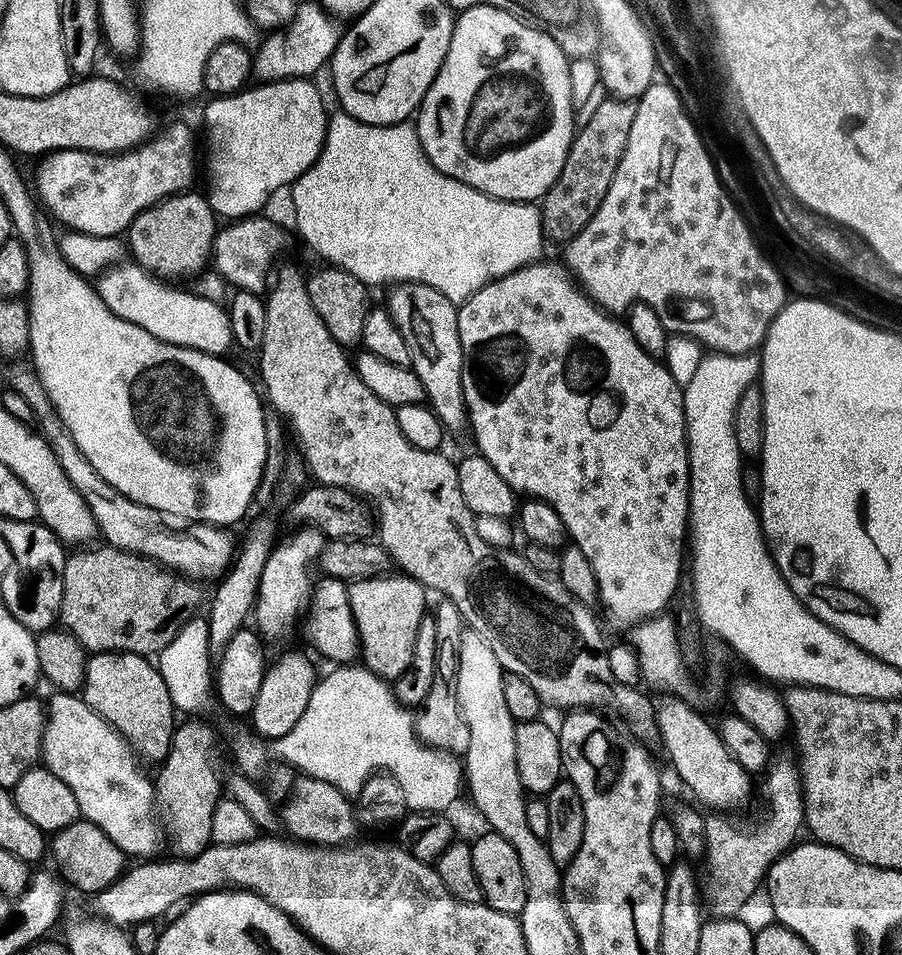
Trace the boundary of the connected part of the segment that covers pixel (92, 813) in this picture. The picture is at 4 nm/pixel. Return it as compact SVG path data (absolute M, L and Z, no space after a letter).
M76 694L53 697L52 705L49 703L46 708L43 767L58 774L74 790L81 817L109 836L125 857L155 857L160 840L162 844L162 828L158 823L153 777L140 772L141 765L132 747L97 712L90 710L84 699Z

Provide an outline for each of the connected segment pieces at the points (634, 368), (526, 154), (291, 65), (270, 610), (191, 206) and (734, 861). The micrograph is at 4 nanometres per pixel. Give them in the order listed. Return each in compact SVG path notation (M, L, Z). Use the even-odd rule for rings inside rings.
M537 259L531 264L523 264L518 270L510 274L500 276L496 280L490 281L486 286L482 286L475 294L469 296L458 308L458 338L462 342L462 394L466 402L468 411L467 427L472 428L472 436L476 439L475 446L481 456L490 462L491 466L497 470L498 474L506 480L516 494L524 498L541 500L543 504L548 504L562 518L564 531L570 537L571 543L586 554L586 562L590 562L590 570L594 570L596 579L596 590L599 603L604 603L604 608L608 611L608 616L616 624L625 624L631 626L648 619L649 616L658 616L665 611L664 608L676 596L676 591L680 588L680 571L686 568L686 537L690 532L690 466L688 465L688 437L684 426L684 390L682 385L676 381L674 374L670 374L667 363L661 362L657 357L651 356L646 350L642 349L638 342L634 340L631 330L627 323L615 315L609 314L603 308L597 306L590 297L588 297L576 283L575 279L570 278L563 263L555 264L552 260Z
M474 6L465 8L455 17L456 25L450 38L450 50L446 50L446 58L434 78L430 82L430 90L426 90L426 98L419 106L414 116L414 127L426 158L442 174L470 186L474 190L484 192L499 200L519 200L521 202L536 202L544 197L554 186L558 174L562 174L562 166L566 162L566 154L572 145L572 137L578 127L574 115L574 100L572 104L572 72L568 69L569 57L564 55L554 37L549 36L542 28L520 20L506 10L498 10L494 6Z
M319 2L301 3L291 22L276 31L269 31L265 40L259 41L252 61L255 79L260 82L315 77L315 72L325 71L342 35L337 21Z
M302 526L295 529L296 532L277 541L269 560L262 570L260 578L260 590L256 594L256 606L254 609L255 627L259 635L265 641L280 640L292 632L292 627L305 615L306 609L312 599L314 587L314 575L312 576L312 564L320 559L320 551L325 546L326 537L319 528Z
M196 190L178 192L144 208L142 214L134 218L126 233L126 248L141 268L147 268L157 278L176 282L179 276L192 276L202 271L204 264L206 268L217 231L218 216L208 204L207 195L200 193L199 196Z
M780 760L771 765L767 769L766 775L763 777L764 780L764 796L766 799L768 799L768 813L765 814L764 816L764 821L761 822L760 825L757 826L756 829L753 830L753 832L743 832L742 829L740 828L735 828L734 825L731 824L730 821L727 820L726 817L727 815L724 814L712 814L705 819L705 844L704 844L704 851L706 853L706 859L708 858L708 872L710 875L712 875L712 889L709 890L709 892L706 892L706 900L708 903L708 900L710 903L712 903L712 908L717 917L720 918L732 918L737 915L736 912L739 910L740 907L743 906L744 903L747 902L748 899L751 898L752 895L755 894L756 892L756 887L763 885L765 883L767 874L768 874L768 869L772 867L772 864L778 857L783 856L785 852L788 851L789 848L793 847L797 843L798 837L796 835L799 834L800 828L801 832L802 829L805 827L805 822L804 822L804 788L802 787L802 783L800 784L800 772L798 769L796 769L796 764L792 760Z

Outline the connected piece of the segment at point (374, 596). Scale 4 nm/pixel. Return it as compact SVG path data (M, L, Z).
M353 580L348 584L350 610L360 639L359 659L365 668L387 682L394 682L410 666L414 658L414 642L418 638L424 612L426 589L418 581L413 584L371 584Z

